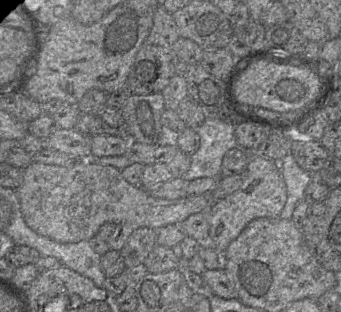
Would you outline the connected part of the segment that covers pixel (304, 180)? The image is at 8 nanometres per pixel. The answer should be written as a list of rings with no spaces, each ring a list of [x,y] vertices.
[[[291,154],[279,162],[286,185],[287,199],[279,218],[291,219],[297,204],[304,200],[304,192],[313,180],[313,175],[302,169]]]

